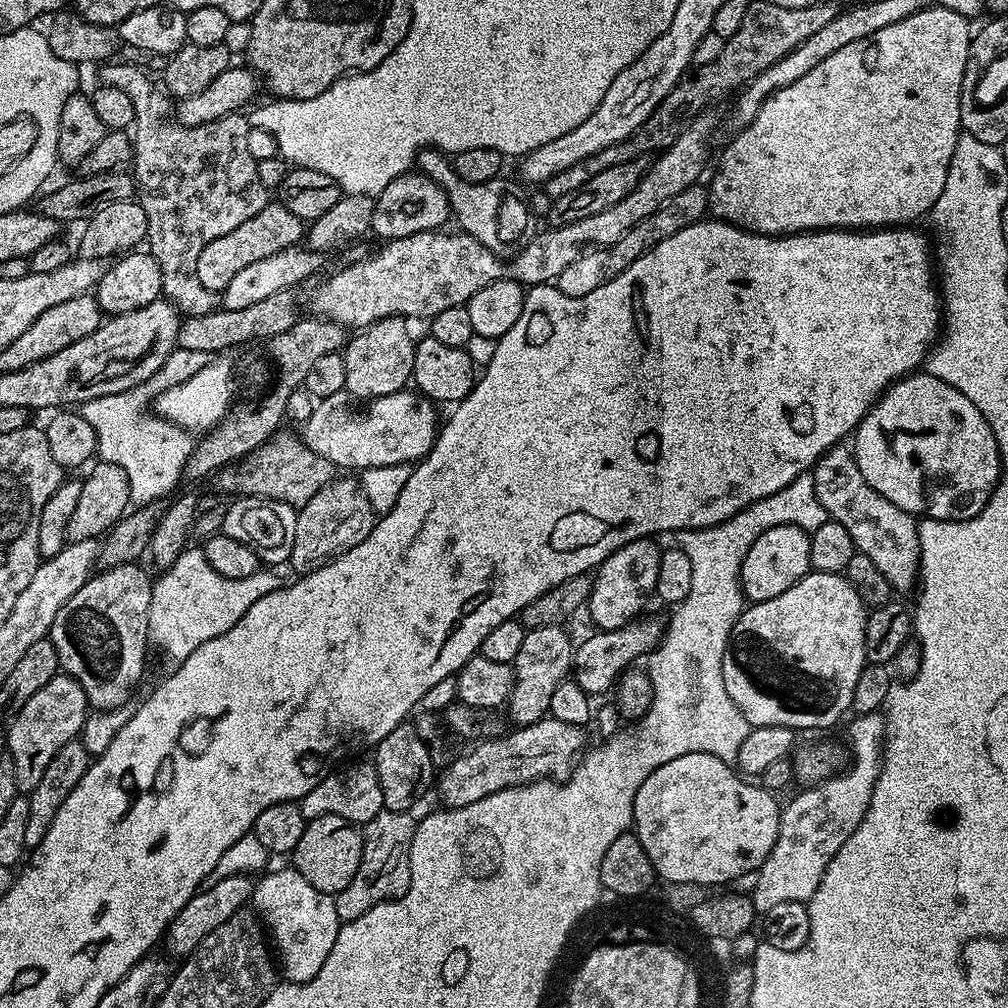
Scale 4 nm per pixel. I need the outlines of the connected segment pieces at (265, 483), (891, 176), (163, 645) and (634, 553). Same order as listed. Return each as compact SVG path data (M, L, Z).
M282 435L272 436L235 466L223 469L218 476L221 490L236 492L232 494L237 497L261 496L263 500L277 500L297 510L306 502L310 502L310 498L314 498L314 494L322 490L322 486L332 481L338 469L322 454L316 454L304 444L299 435Z
M925 6L920 11L910 14L910 18L902 18L902 22L894 22L884 29L878 30L878 34L870 34L870 38L858 38L858 42L850 42L846 46L842 46L842 50L838 50L835 54L830 54L830 58L825 58L823 62L818 62L818 66L814 66L814 70L809 70L803 78L798 78L798 82L793 82L790 86L786 86L782 90L778 90L770 98L764 100L762 110L758 110L758 114L754 118L754 122L750 122L746 128L739 129L735 133L736 137L728 144L728 149L724 152L724 157L720 160L720 169L712 176L712 184L707 185L708 190L708 206L711 215L718 220L725 220L727 224L736 224L739 228L746 232L760 232L764 236L790 236L793 232L819 232L821 230L875 230L877 228L895 228L897 226L908 226L919 216L927 217L931 213L934 202L938 202L938 194L942 194L942 186L946 186L946 174L950 170L950 158L954 158L954 146L958 142L958 138L962 135L960 127L960 99L962 98L962 78L966 74L966 58L970 50L970 42L974 35L973 29L970 27L969 17L962 14L954 14L954 10L946 10L939 6Z
M185 547L172 565L155 577L152 585L148 634L151 643L160 647L165 669L182 666L182 662L202 646L202 642L226 634L226 630L230 630L234 622L238 622L238 618L258 602L258 598L266 598L266 594L281 588L282 580L272 572L275 571L258 570L250 574L250 578L222 578L222 574L218 574L218 570L214 570L204 557L203 547Z
M652 538L636 539L610 554L596 569L590 598L586 605L591 620L599 631L624 628L639 617L648 596L655 591L661 547Z

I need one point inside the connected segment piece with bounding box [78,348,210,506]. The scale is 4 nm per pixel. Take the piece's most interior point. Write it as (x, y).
(153, 451)

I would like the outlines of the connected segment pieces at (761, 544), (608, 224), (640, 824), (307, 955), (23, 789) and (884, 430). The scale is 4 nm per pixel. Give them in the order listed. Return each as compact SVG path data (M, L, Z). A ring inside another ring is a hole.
M799 524L774 526L758 534L754 546L746 550L740 571L740 588L751 603L766 602L766 598L778 598L782 590L790 590L790 586L807 576L811 568L809 532Z
M696 122L685 128L669 148L649 163L638 186L634 186L622 202L602 210L600 214L590 214L590 218L582 218L582 222L561 228L549 227L548 232L540 232L536 237L533 235L523 245L525 248L509 262L508 272L504 272L504 264L497 253L459 230L410 234L410 238L381 243L380 252L351 261L347 265L349 268L338 269L313 290L312 308L316 311L313 313L321 320L343 324L345 329L359 330L387 316L431 318L450 306L467 305L479 288L490 286L490 282L495 280L503 280L505 276L525 286L553 283L581 252L593 246L600 250L611 248L618 238L622 238L622 234L638 226L642 218L654 214L654 210L674 198L674 194L682 194L682 190L697 183L707 160L708 136L700 122Z
M691 752L674 758L674 762L666 762L666 766L658 766L642 782L632 811L634 831L650 858L653 873L668 880L669 885L728 884L747 872L755 873L770 854L779 834L781 805L776 805L777 797L767 788L741 778L728 768L731 768L729 761L719 760L714 754Z
M285 866L277 872L270 871L265 871L259 877L261 880L255 881L250 904L270 933L271 943L278 953L279 967L280 964L284 967L283 979L301 984L314 978L314 974L322 970L322 962L330 958L342 922L338 918L335 899L322 890L314 890L314 886L310 886L295 868Z
M58 674L22 706L16 715L11 717L7 725L7 755L14 762L14 778L18 778L18 789L21 793L30 794L34 786L38 786L46 766L50 766L54 754L66 746L66 742L77 739L84 728L84 720L90 714L90 705L82 686L74 682L74 678Z
M917 370L893 382L862 418L862 422L856 427L854 439L856 439L856 444L854 443L856 465L858 470L862 470L862 478L865 482L874 486L874 490L878 490L878 494L882 494L882 498L887 498L889 502L894 502L894 506L912 513L917 518L923 516L929 520L969 520L974 518L984 509L990 494L1000 482L1000 447L994 438L994 430L986 422L986 418L982 418L978 406L974 406L974 402L970 402L970 398L966 398L966 394L954 390L954 386L942 382L926 370Z

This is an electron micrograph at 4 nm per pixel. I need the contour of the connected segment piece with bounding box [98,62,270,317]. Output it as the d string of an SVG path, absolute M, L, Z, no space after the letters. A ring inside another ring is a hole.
M105 62L99 65L98 72L100 84L118 86L118 90L125 91L130 102L134 102L136 123L130 172L136 182L138 202L142 210L146 210L146 248L158 262L158 270L162 270L163 299L171 302L181 317L215 312L218 307L217 293L206 290L198 278L198 254L202 254L202 246L206 246L206 242L214 242L214 238L222 238L222 234L230 234L230 230L242 226L246 218L254 218L258 210L270 203L270 190L258 182L257 161L246 143L249 117L232 112L202 126L186 126L179 122L164 124L164 119L173 115L173 105L165 89L157 81L156 85L145 69L119 62Z

